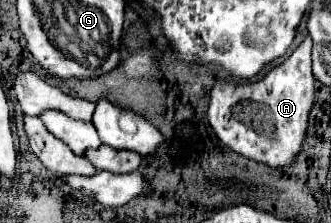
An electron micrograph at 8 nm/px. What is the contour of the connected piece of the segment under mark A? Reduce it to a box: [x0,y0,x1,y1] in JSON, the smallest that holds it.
[207,36,315,170]

